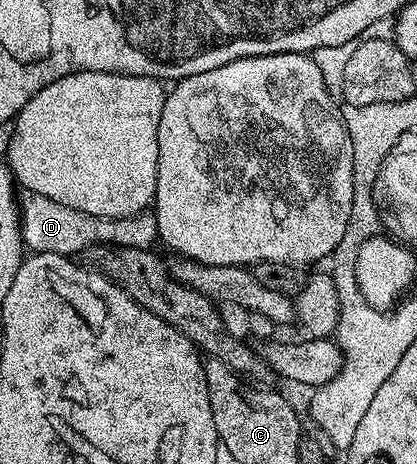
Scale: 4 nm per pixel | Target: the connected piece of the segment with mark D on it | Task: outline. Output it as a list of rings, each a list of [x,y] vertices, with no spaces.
[[[24,192],[19,206],[19,219],[25,230],[26,248],[31,253],[56,253],[74,258],[94,245],[151,249],[159,241],[155,214],[151,211],[138,213],[135,217],[98,217],[85,215],[85,211],[77,211],[65,203],[45,199],[45,195]]]

